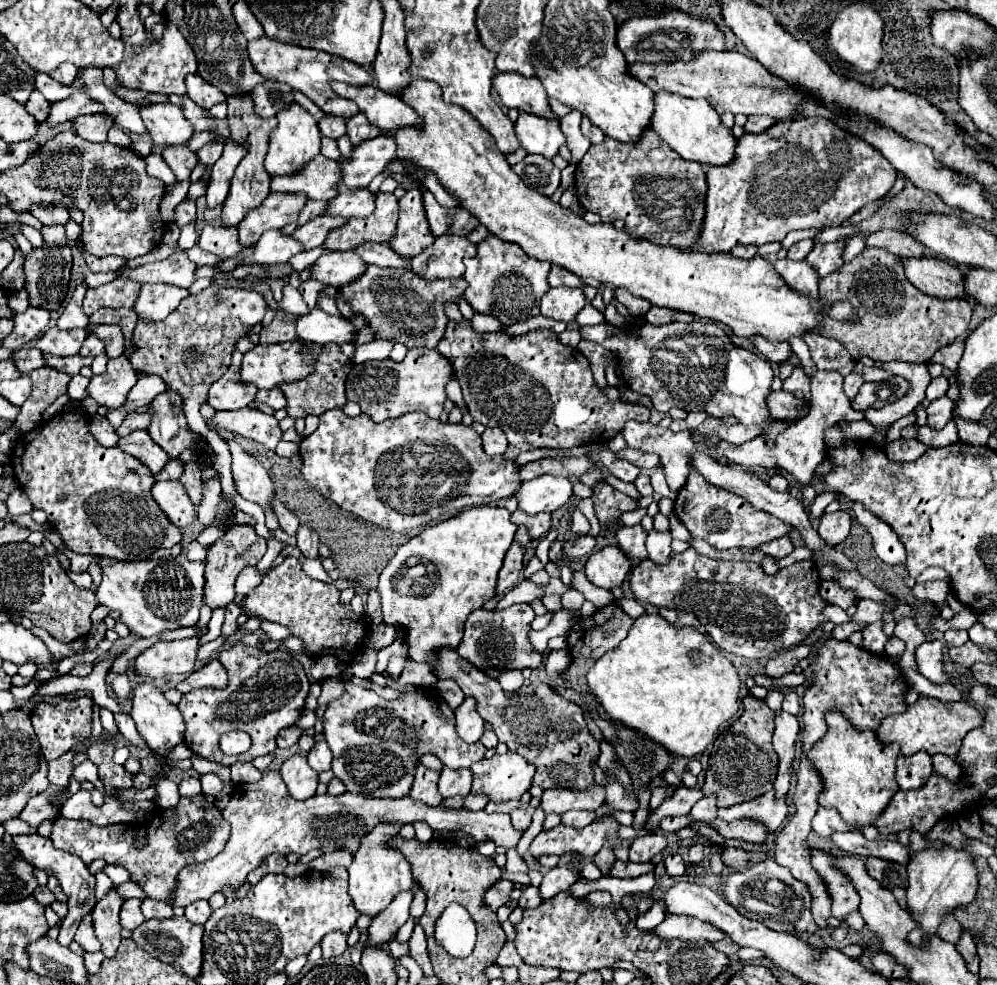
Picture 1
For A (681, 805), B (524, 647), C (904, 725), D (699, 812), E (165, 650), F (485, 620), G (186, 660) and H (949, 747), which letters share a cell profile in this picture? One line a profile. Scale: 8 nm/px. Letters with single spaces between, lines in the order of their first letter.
A
B F
C H
D
E G

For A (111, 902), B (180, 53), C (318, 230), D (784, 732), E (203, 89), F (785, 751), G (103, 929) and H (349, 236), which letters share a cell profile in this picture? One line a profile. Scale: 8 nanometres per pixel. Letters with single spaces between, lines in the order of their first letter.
A G
B
C
D F
E
H

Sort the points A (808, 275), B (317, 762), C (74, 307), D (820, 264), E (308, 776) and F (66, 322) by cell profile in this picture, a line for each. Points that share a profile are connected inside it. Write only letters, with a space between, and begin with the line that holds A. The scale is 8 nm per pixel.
A
B
C F
D
E

